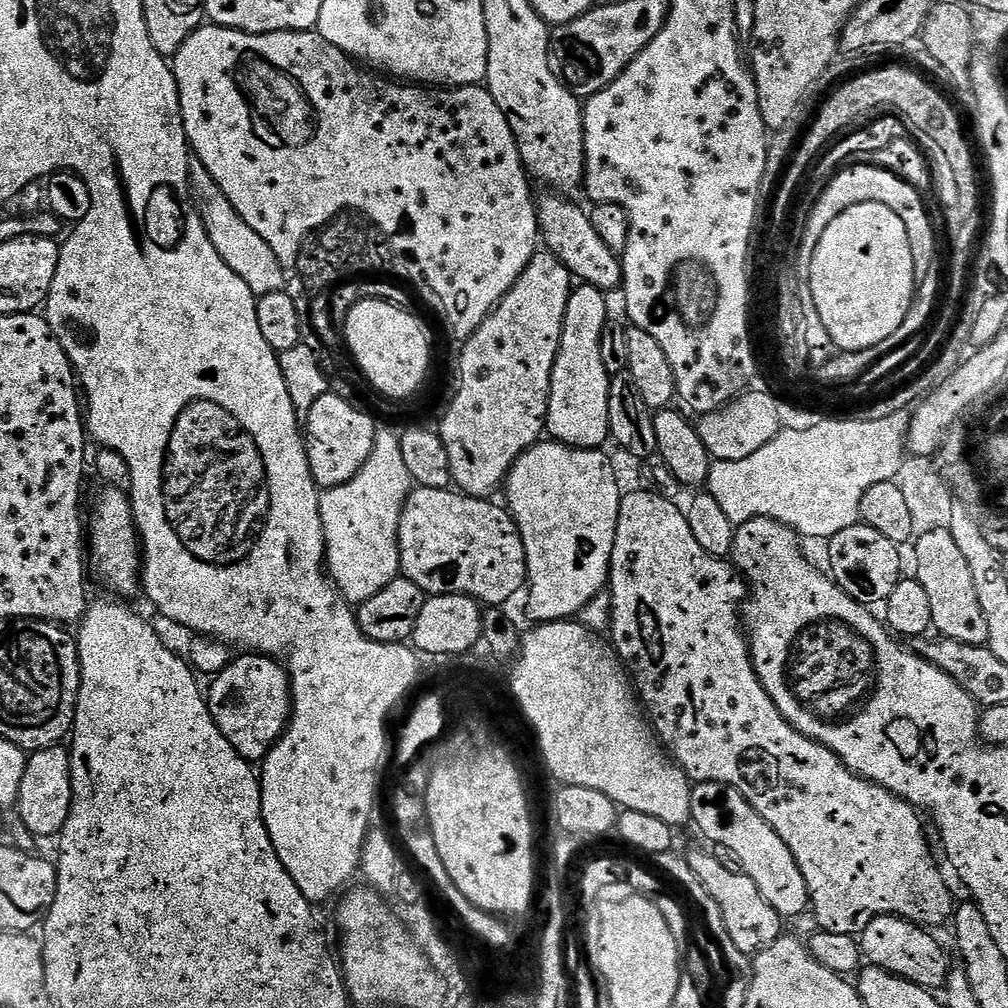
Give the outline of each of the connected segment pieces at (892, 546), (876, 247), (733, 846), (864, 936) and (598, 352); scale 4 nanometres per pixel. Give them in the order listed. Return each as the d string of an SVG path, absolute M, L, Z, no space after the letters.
M859 522L849 529L842 530L841 533L834 534L827 541L826 547L828 547L827 571L836 581L836 585L846 594L850 594L850 598L854 598L859 604L880 606L887 602L890 594L894 594L894 586L898 586L898 582L902 579L901 549L894 542L890 542L890 538Z
M866 202L858 206L850 206L850 210L838 214L838 218L834 218L834 222L830 222L830 226L824 228L818 246L814 250L813 264L807 268L806 276L808 276L806 277L806 283L813 292L814 306L817 307L818 315L822 318L823 325L826 326L826 334L830 336L833 345L841 353L865 352L885 342L906 322L907 314L917 296L918 277L914 270L914 257L910 255L910 238L906 238L906 226L902 222L902 218L898 218L898 214L894 214L894 210L889 210L878 202Z
M696 784L690 798L692 811L691 823L700 827L700 832L712 844L725 848L744 872L758 886L758 891L774 910L778 910L781 918L800 916L809 911L808 887L806 878L802 878L802 870L798 862L794 862L794 854L778 838L778 834L750 806L750 802L738 790L727 788L725 784Z
M876 916L859 933L858 943L863 959L867 963L869 960L876 970L883 970L891 976L901 976L929 990L940 990L945 987L950 963L933 936L933 933L905 920L903 916Z
M580 284L573 287L566 314L564 325L560 335L560 349L554 362L552 381L550 382L550 398L548 399L548 422L546 432L557 444L565 444L571 448L594 448L603 449L604 443L609 443L610 433L610 373L606 366L602 366L602 326L610 319L608 312L609 297L599 292L594 286Z

